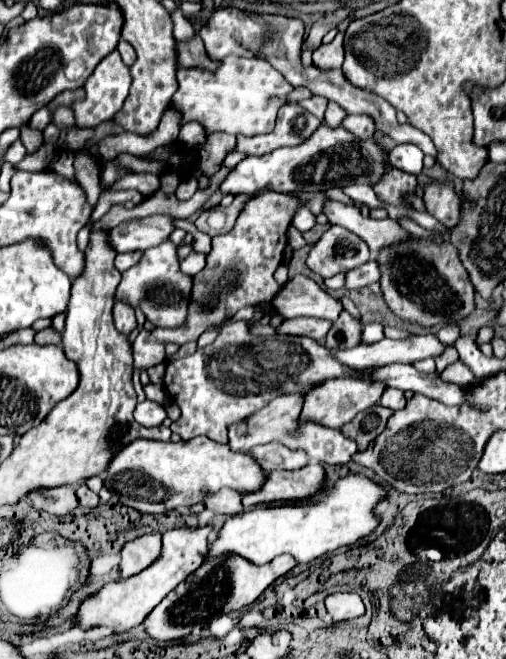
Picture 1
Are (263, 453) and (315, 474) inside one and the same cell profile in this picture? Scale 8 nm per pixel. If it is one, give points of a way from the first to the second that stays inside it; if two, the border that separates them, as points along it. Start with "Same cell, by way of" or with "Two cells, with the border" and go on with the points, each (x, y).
Two cells, with the border (268, 473), (276, 470), (297, 470), (300, 468), (304, 468), (305, 465), (308, 465), (312, 462)

